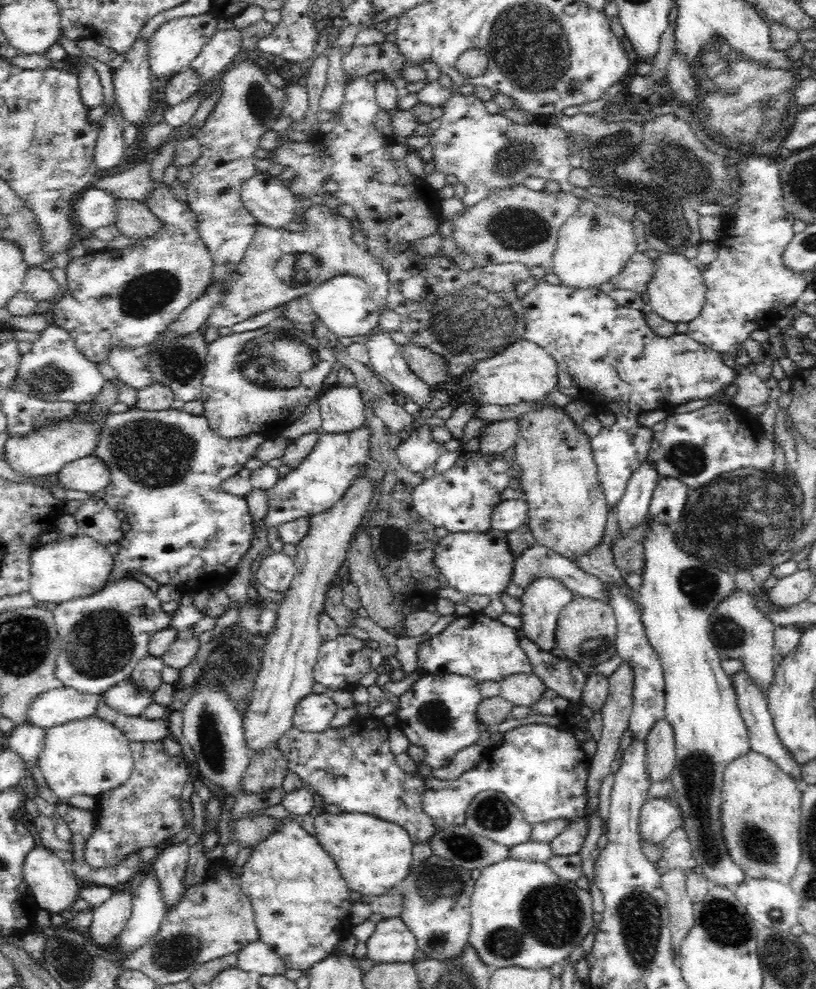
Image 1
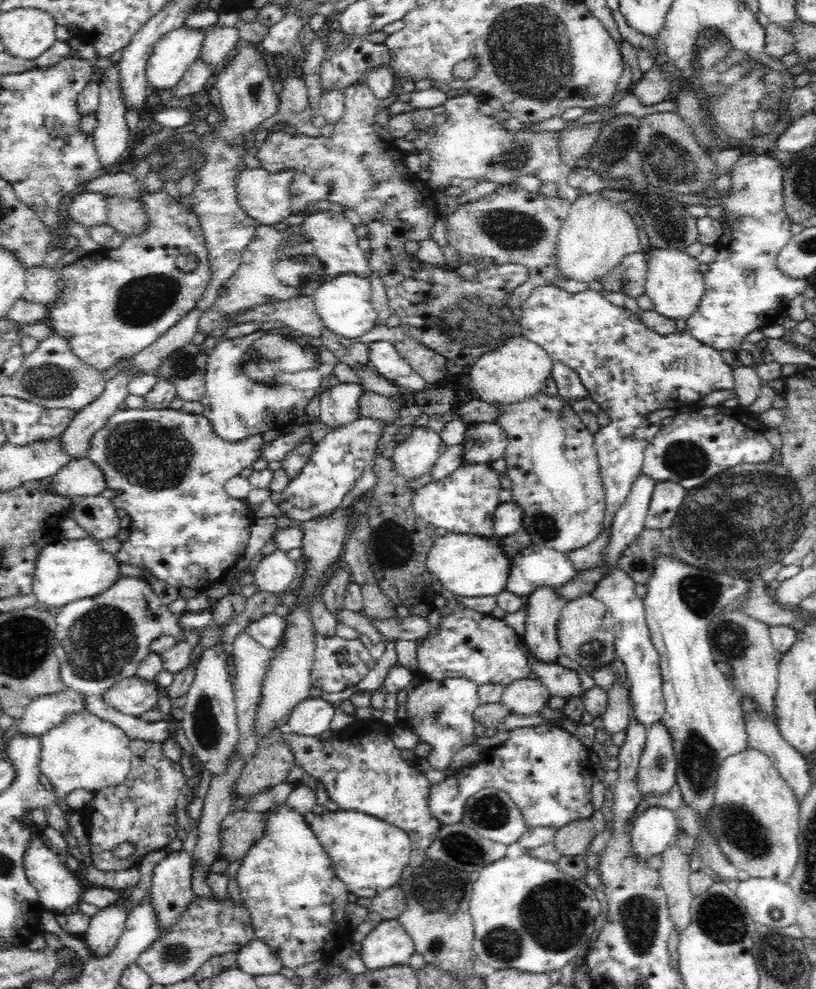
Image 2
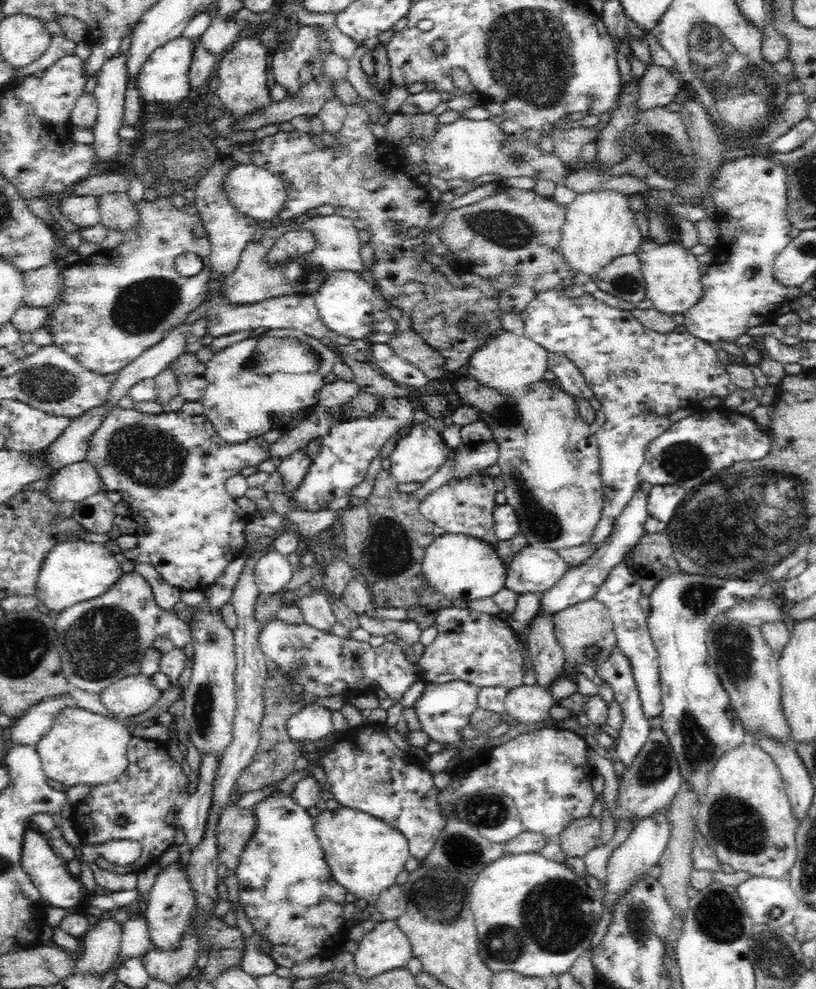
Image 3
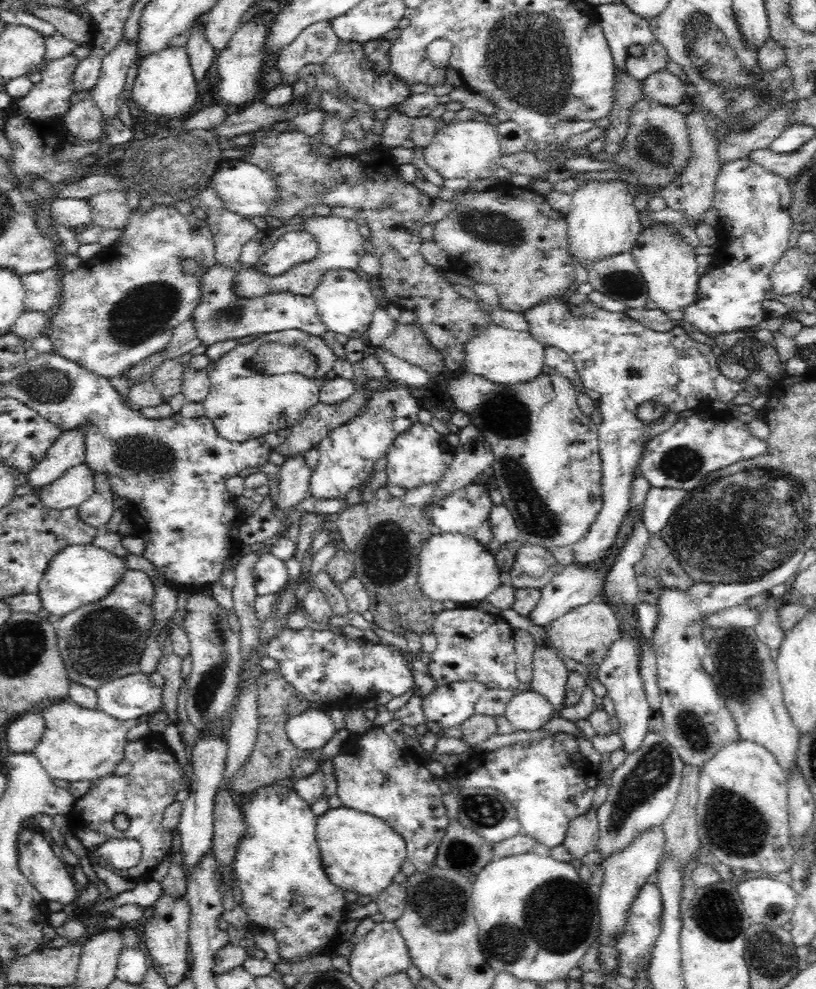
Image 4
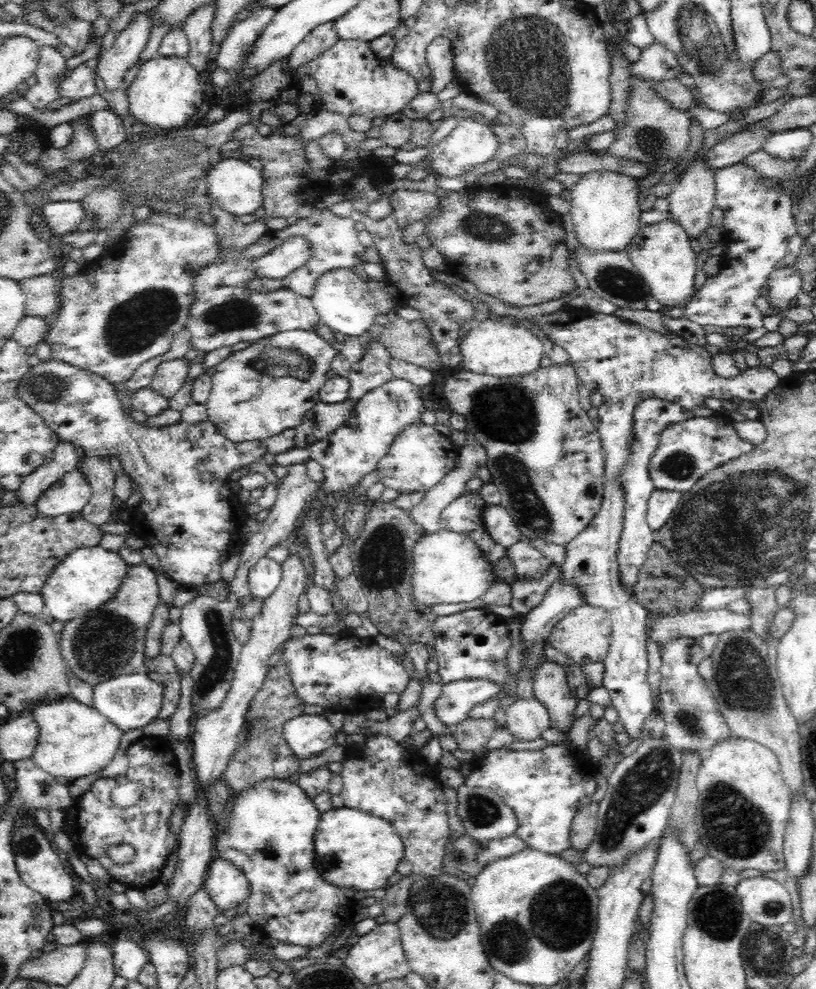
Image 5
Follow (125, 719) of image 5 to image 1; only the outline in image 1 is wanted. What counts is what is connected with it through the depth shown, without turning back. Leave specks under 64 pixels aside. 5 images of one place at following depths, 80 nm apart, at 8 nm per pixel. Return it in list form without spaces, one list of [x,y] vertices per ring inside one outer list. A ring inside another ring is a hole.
[[[130,678],[112,687],[102,694],[105,704],[125,716],[141,717],[146,708],[154,702],[154,695],[138,689]]]

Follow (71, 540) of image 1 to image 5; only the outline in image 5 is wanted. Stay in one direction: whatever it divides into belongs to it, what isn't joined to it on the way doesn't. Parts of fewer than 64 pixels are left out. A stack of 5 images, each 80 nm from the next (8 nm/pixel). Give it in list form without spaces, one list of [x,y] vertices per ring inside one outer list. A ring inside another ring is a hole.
[[[99,544],[71,550],[56,563],[52,574],[48,575],[41,588],[44,612],[52,616],[53,620],[66,622],[102,606],[116,594],[127,570],[128,565],[120,553],[108,551]]]

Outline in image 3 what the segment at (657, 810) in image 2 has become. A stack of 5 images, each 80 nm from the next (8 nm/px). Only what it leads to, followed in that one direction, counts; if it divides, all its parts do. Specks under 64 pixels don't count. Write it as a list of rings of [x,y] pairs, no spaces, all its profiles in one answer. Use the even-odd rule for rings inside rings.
[[[656,813],[651,817],[643,818],[634,826],[628,838],[612,851],[606,866],[605,904],[608,911],[614,912],[616,901],[635,883],[635,880],[648,873],[649,868],[658,864],[670,840],[670,821],[666,813]]]

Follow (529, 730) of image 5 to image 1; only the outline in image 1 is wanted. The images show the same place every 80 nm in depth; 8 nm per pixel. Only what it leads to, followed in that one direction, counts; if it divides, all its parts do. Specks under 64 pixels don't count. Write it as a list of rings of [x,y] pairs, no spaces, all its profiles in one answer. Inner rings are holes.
[[[520,674],[506,678],[501,682],[501,694],[513,706],[533,708],[540,702],[540,696],[546,692],[547,686],[538,676]]]

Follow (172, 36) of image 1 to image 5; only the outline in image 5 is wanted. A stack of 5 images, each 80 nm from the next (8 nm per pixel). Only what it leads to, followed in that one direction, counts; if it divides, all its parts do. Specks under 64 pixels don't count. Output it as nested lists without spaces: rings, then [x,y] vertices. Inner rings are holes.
[[[161,56],[147,60],[127,88],[130,114],[143,122],[143,130],[186,126],[198,114],[205,97],[198,76],[197,70],[182,57]]]

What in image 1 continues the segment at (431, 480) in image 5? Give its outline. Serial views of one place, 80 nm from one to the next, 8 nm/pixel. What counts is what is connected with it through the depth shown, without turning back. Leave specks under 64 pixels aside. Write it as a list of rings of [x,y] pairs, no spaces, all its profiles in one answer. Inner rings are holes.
[[[420,425],[400,442],[395,453],[406,470],[424,473],[427,468],[435,466],[436,460],[445,450],[444,443],[440,444],[434,440],[432,428]]]

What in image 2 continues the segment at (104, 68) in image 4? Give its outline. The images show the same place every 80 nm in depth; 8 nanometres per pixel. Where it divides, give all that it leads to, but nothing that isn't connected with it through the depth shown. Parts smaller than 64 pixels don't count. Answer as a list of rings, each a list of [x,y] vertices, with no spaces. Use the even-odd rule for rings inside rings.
[[[119,63],[104,70],[104,76],[99,81],[100,102],[93,135],[98,159],[102,167],[107,167],[127,156],[132,144],[124,117],[127,108],[119,85]]]

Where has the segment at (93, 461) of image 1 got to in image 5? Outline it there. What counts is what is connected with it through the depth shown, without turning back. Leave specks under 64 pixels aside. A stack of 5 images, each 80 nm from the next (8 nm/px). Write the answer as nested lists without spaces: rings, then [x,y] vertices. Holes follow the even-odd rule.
[[[80,469],[68,471],[45,490],[35,502],[40,515],[60,516],[81,512],[92,501],[93,490]]]

